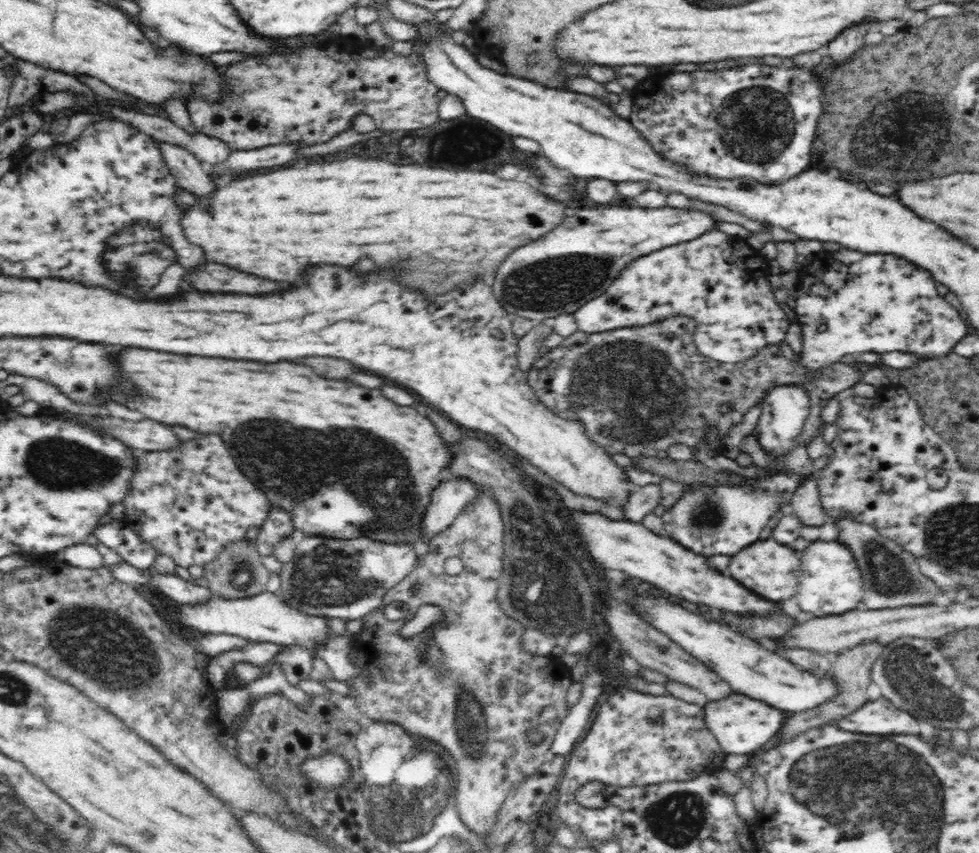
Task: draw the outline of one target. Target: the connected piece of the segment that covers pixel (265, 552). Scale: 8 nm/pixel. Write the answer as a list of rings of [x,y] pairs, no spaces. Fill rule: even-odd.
[[[270,508],[266,522],[260,526],[257,539],[254,541],[257,544],[258,553],[262,557],[271,556],[276,545],[289,537],[294,530],[289,512]]]

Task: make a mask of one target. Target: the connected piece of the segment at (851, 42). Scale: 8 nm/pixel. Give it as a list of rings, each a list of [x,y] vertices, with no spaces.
[[[862,21],[858,24],[848,25],[848,28],[845,28],[834,40],[831,40],[825,48],[825,53],[832,58],[834,66],[842,64],[857,50],[860,50],[868,30],[877,29],[878,24],[878,21]]]

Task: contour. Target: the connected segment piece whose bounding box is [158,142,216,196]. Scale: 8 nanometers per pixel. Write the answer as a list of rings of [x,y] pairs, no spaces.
[[[158,142],[158,147],[160,147],[164,161],[168,164],[168,169],[174,174],[178,186],[182,186],[184,190],[196,196],[208,196],[216,192],[216,184],[202,170],[205,164],[200,164],[186,148],[167,142]]]

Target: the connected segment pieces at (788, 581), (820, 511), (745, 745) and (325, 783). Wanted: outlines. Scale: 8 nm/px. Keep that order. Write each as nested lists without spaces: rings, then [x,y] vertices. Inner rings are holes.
[[[772,537],[764,542],[756,542],[756,544],[744,548],[736,556],[732,556],[732,562],[730,562],[730,574],[742,586],[746,586],[746,588],[754,590],[756,594],[760,594],[768,600],[774,600],[774,602],[788,600],[796,594],[796,586],[798,586],[796,572],[798,570],[800,570],[798,554],[784,544],[778,544]]]
[[[816,470],[804,476],[803,479],[806,481],[799,484],[789,502],[796,516],[800,517],[802,524],[806,526],[820,527],[832,520],[820,502],[820,493],[815,481],[818,474],[819,470]]]
[[[732,694],[720,702],[708,702],[703,709],[708,730],[718,739],[720,748],[726,754],[750,754],[762,748],[780,732],[784,724],[784,714],[780,710],[740,694]]]
[[[322,754],[320,758],[306,758],[300,764],[301,774],[311,782],[327,788],[335,789],[350,776],[348,764],[338,754]]]

